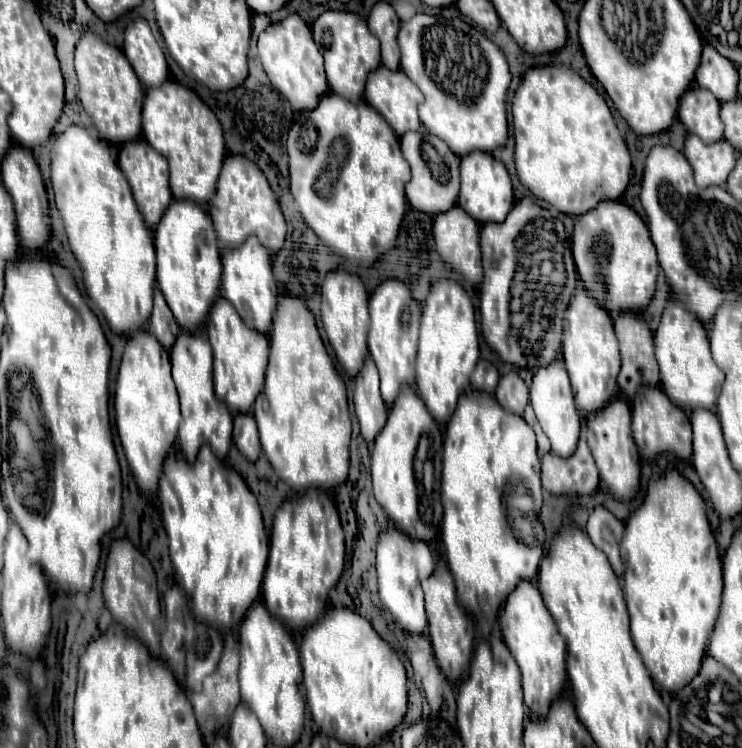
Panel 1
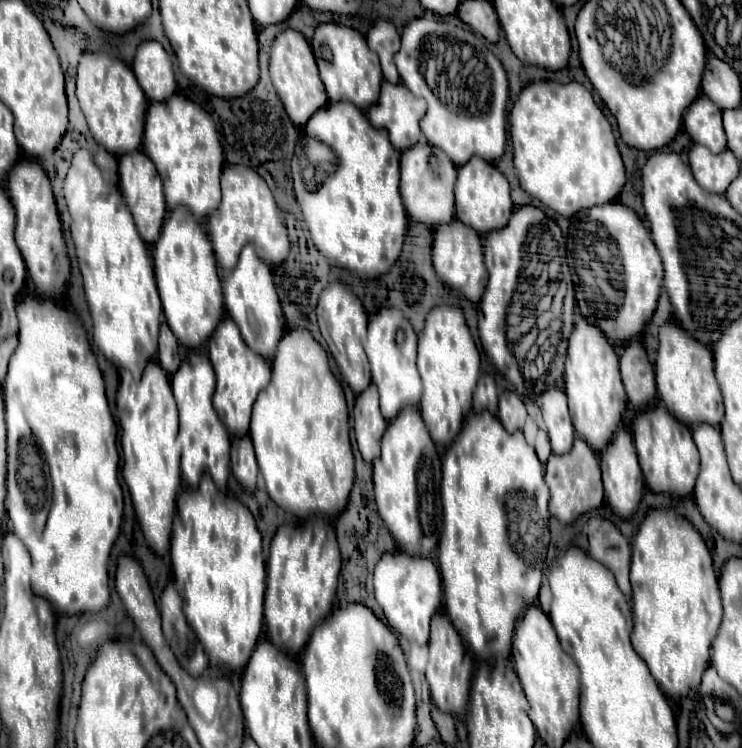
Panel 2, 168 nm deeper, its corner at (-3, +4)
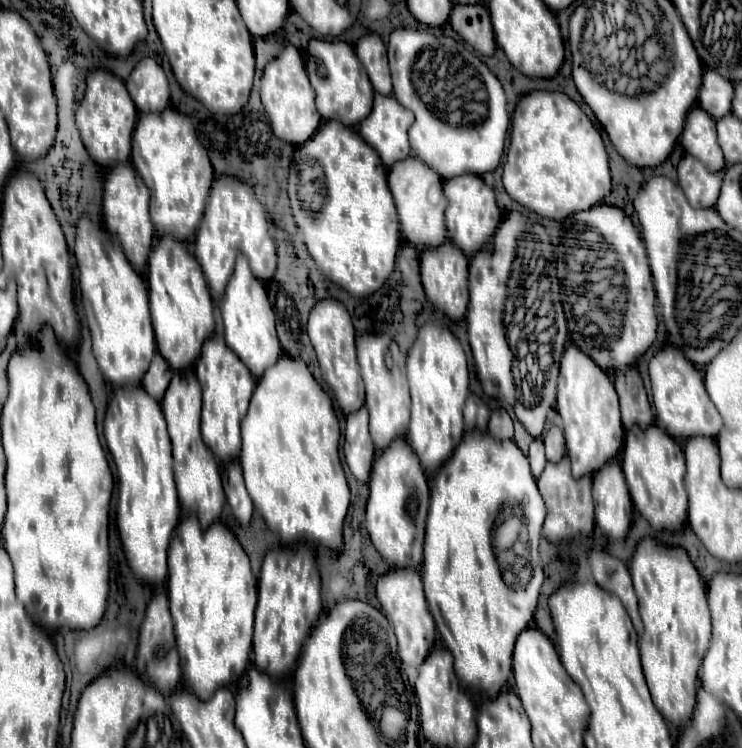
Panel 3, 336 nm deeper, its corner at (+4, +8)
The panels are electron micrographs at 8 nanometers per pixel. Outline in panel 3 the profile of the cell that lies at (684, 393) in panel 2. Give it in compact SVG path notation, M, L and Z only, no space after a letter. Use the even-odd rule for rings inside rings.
M665 347L659 351L651 363L649 363L649 375L651 375L651 389L653 389L653 407L659 427L665 429L667 435L671 435L677 441L687 441L691 437L711 437L715 439L721 429L723 421L717 413L715 405L709 401L709 395L705 393L703 377L685 357L681 357L679 349Z

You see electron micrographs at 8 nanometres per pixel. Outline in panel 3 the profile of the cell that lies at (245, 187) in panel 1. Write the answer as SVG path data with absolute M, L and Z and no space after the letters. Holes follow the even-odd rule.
M221 175L213 183L209 203L205 207L205 215L203 215L203 221L201 221L197 239L195 239L195 249L193 249L193 255L197 263L201 265L201 271L207 279L207 287L211 289L211 297L215 301L223 297L239 253L247 257L249 267L253 275L257 277L257 281L267 283L273 279L277 255L275 255L275 243L269 235L269 223L267 223L265 209L255 197L255 191L247 183L235 177Z

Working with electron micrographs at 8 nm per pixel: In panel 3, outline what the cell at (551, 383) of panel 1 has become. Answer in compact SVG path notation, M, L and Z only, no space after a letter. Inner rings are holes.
M553 425L547 435L545 435L545 457L549 463L557 463L561 461L561 457L565 455L565 437L561 433L561 427Z

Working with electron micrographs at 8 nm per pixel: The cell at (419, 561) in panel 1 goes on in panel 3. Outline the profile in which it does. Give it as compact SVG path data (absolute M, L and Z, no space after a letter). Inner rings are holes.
M391 569L377 583L377 599L383 615L393 623L401 661L419 669L437 641L433 617L429 617L429 611L425 609L425 595L421 593L421 575L415 569Z

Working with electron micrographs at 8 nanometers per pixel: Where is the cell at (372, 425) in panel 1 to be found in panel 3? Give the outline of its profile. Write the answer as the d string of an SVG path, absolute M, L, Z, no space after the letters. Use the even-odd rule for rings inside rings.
M361 407L353 417L347 417L343 455L353 477L361 483L369 481L373 465L373 441L369 441L369 413Z

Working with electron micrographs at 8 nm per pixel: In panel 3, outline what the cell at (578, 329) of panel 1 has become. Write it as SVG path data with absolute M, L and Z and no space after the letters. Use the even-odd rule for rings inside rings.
M569 345L561 359L555 409L563 421L573 477L579 479L583 475L593 475L619 453L623 445L623 425L613 383L609 381L607 373L575 345Z

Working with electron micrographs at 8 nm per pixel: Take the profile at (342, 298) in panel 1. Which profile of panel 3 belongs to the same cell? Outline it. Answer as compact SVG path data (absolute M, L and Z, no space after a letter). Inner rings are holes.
M337 299L321 301L309 315L307 333L309 333L311 345L315 349L323 379L329 385L329 389L333 391L341 411L345 415L355 413L365 403L365 389L361 385L361 377L359 377L359 369L357 369L357 361L355 361L355 333L353 333L353 323L351 323L347 309Z

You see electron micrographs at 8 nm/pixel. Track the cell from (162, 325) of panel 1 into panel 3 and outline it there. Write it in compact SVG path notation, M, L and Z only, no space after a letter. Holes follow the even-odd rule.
M155 353L153 365L151 365L149 371L145 373L141 385L143 385L143 389L145 389L155 401L161 401L163 395L165 395L165 391L167 391L167 387L169 387L171 377L173 377L171 367L167 365L167 361L165 361L159 353Z

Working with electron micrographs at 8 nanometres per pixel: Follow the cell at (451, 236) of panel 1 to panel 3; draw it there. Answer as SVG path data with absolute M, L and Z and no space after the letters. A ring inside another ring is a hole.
M449 241L445 245L441 245L439 249L425 249L419 257L421 263L421 283L425 289L427 299L431 301L431 305L439 311L443 311L451 321L461 321L465 317L465 309L469 305L469 289L467 289L467 267L469 261L467 257L459 251L453 249L453 245L449 245Z

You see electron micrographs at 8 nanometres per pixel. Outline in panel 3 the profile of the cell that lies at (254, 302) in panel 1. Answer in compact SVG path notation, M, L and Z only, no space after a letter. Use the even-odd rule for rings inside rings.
M237 257L235 273L225 289L225 297L221 299L221 317L223 317L225 345L237 353L237 357L247 365L251 375L259 381L263 371L275 365L283 351L277 339L275 315L269 305L267 293L259 281L253 281L253 273L245 257Z

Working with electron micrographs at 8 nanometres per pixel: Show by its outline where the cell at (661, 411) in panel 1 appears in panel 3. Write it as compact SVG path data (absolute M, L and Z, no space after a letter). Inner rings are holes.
M651 425L641 433L629 429L625 435L621 469L627 479L631 501L639 515L649 521L653 529L677 531L687 519L687 491L685 491L685 455L683 447L673 441L661 427Z

